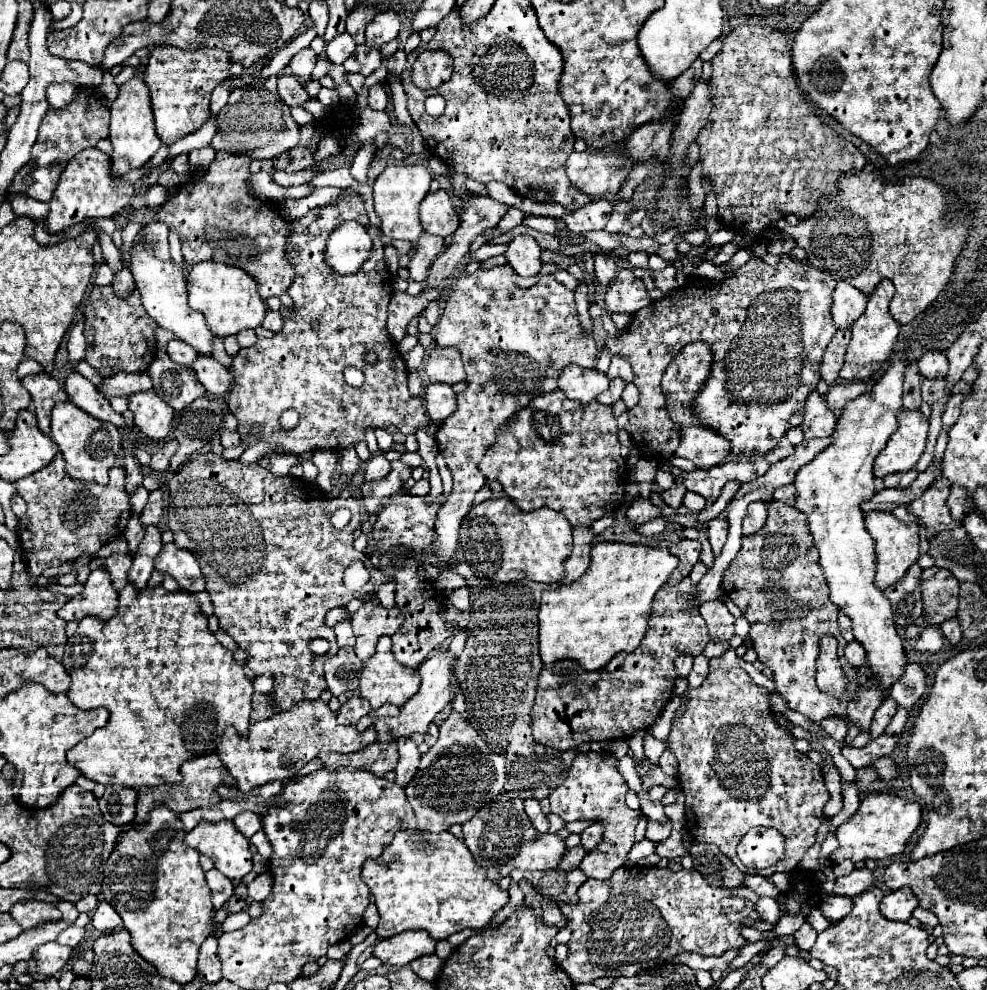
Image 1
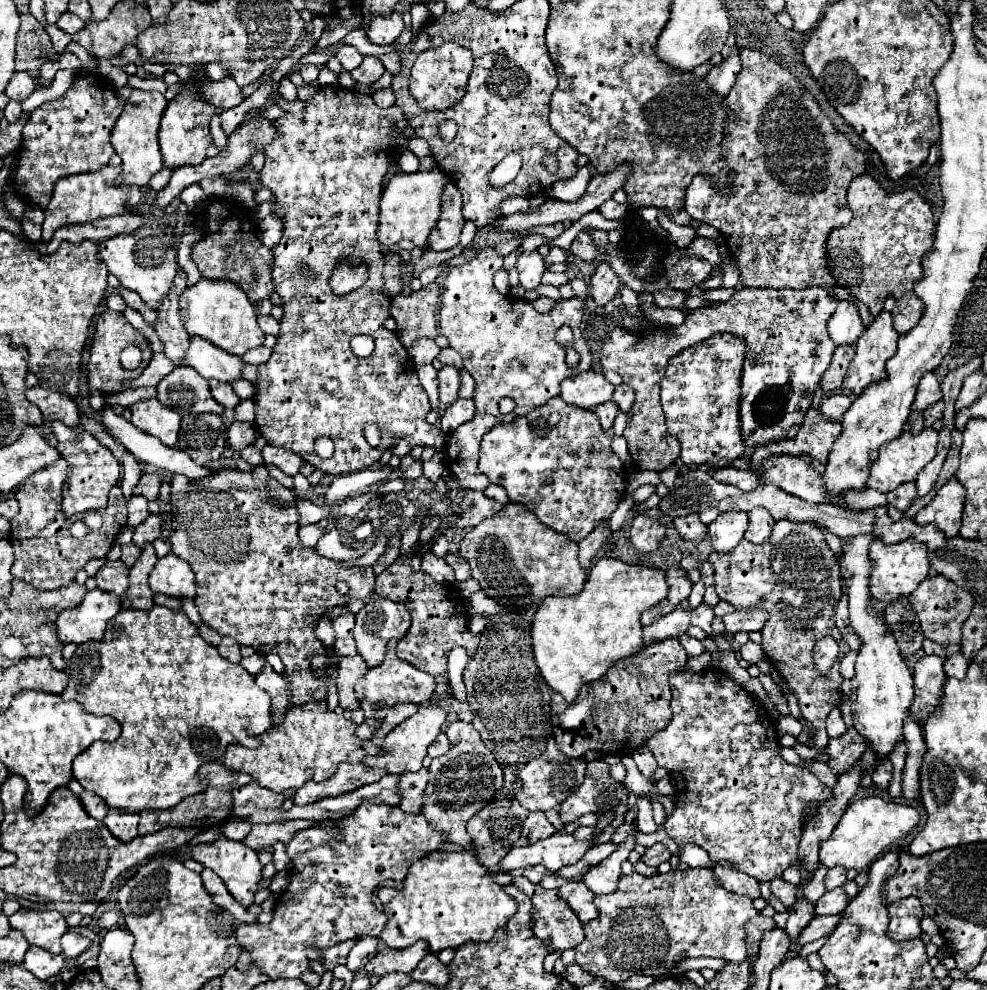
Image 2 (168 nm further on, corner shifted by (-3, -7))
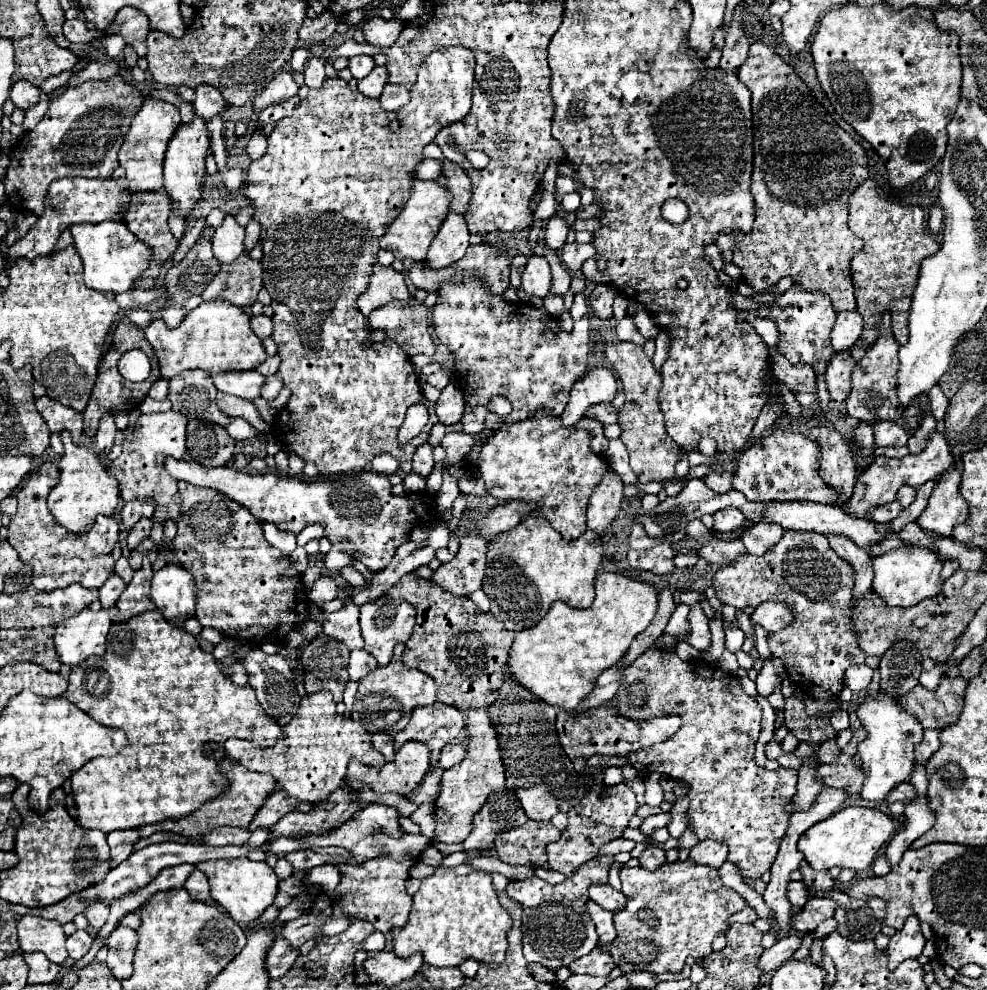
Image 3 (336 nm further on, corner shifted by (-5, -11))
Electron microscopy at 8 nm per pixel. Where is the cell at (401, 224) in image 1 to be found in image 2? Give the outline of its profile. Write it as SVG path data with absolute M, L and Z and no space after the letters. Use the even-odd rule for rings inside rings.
M433 167L431 171L417 171L417 173L399 173L393 175L383 189L381 197L381 211L379 211L379 229L377 239L381 245L397 245L401 239L409 239L415 243L415 247L425 247L427 237L433 231L435 223L441 215L441 195L445 185L449 183L449 177L439 169Z

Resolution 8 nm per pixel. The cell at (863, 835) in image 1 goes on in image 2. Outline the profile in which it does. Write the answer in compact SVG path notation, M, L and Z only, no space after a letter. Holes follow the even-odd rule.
M867 797L867 799L851 801L845 807L845 813L843 813L841 821L837 823L837 827L833 829L831 837L821 841L819 861L825 867L843 865L847 869L867 871L867 867L879 855L889 851L889 847L897 845L917 823L919 823L919 813L909 805L883 801L881 797Z

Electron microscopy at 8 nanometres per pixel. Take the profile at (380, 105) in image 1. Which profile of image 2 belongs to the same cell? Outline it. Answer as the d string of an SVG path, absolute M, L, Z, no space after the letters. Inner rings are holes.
M387 87L387 89L375 89L373 91L373 99L375 99L375 103L379 107L391 107L391 105L395 105L395 95L393 95L391 87Z

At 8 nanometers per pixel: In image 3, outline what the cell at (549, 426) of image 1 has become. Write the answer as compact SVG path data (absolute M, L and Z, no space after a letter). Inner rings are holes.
M551 415L505 423L485 441L477 461L491 497L499 501L537 503L541 515L565 539L575 539L585 533L585 513L591 491L595 491L609 471L609 463L591 451L589 431L563 427L561 417Z

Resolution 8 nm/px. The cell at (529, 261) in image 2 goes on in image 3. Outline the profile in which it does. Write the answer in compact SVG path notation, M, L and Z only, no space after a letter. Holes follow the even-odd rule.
M531 255L525 271L521 275L521 289L527 295L535 295L535 297L545 297L551 289L551 273L549 273L549 263L545 261L545 257L537 257Z

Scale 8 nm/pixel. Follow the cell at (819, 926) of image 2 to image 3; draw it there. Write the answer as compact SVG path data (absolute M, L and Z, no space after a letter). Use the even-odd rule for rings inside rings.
M789 935L785 939L779 939L771 949L767 949L761 959L759 959L759 967L763 969L763 973L767 971L775 971L781 963L789 961L791 955L801 947L803 937L801 935Z

